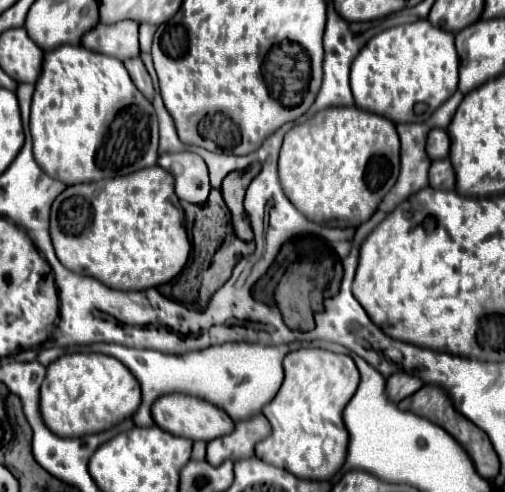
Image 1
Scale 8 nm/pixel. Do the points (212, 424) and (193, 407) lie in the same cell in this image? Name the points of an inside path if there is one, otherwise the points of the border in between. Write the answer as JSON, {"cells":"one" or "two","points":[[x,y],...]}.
{"cells":"one","points":[[212,415]]}

